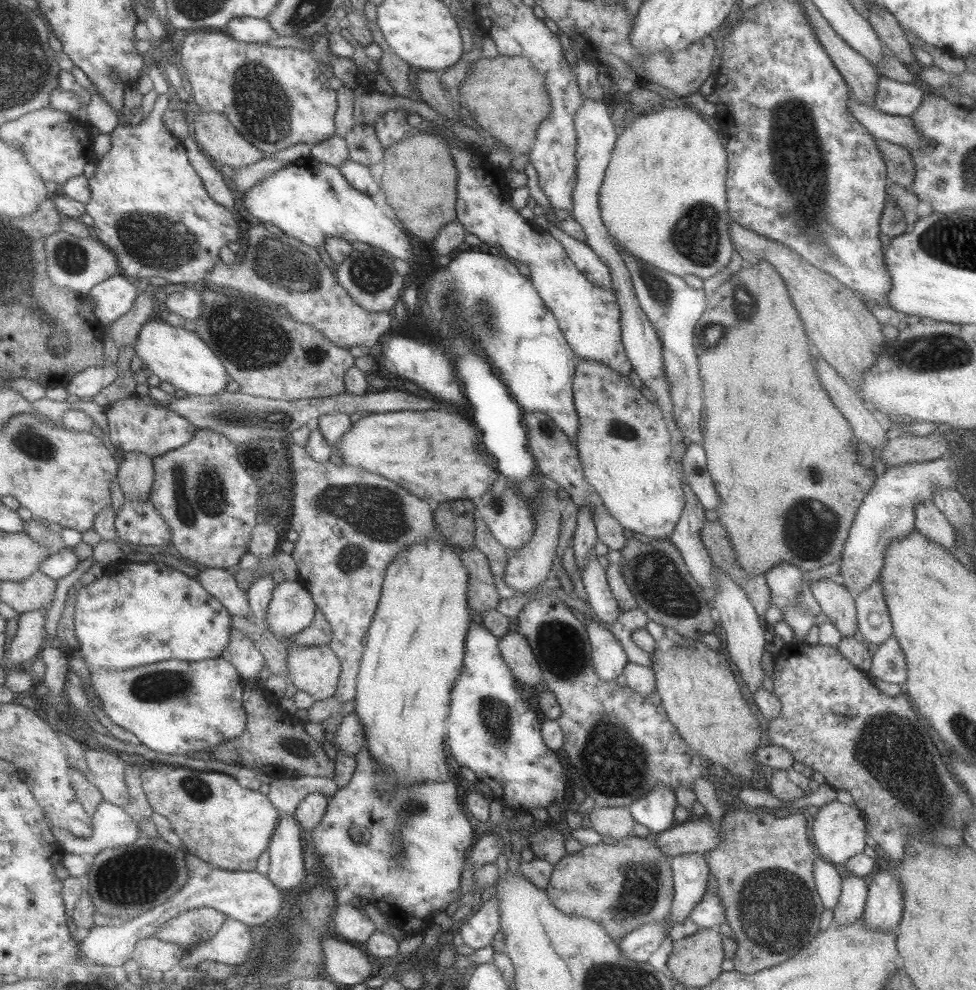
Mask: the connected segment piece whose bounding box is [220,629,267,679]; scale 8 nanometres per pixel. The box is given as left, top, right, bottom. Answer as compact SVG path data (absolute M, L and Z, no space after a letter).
M232 630L232 640L221 658L232 662L242 674L243 679L257 679L264 668L266 658L261 654L256 642L240 630Z

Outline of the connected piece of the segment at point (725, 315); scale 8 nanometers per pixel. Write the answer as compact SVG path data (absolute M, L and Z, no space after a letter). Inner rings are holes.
M761 261L751 267L744 267L737 273L729 276L726 281L712 293L713 296L706 298L705 312L701 314L693 329L693 349L698 362L698 373L703 382L702 386L702 403L704 404L702 428L702 447L706 454L706 471L711 477L713 487L717 491L718 503L715 505L717 522L726 530L728 539L736 556L738 565L746 572L749 578L758 574L764 574L776 564L788 562L802 571L814 571L820 566L825 566L835 562L840 557L845 539L848 535L853 517L856 515L858 506L862 498L875 484L876 475L873 470L869 470L857 462L856 450L858 440L854 435L851 425L843 418L843 415L833 406L827 393L823 390L821 383L816 377L816 372L812 365L812 360L817 358L815 350L811 347L808 336L805 334L803 323L793 308L791 299L787 294L787 288L779 274L770 266L768 262ZM733 310L739 312L739 316L733 316Z

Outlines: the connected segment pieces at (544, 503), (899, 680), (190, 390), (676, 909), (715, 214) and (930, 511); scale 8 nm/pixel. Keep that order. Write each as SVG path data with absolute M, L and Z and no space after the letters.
M544 490L543 496L538 501L536 533L532 541L516 549L516 553L508 560L508 567L504 574L504 582L517 592L529 592L545 584L545 580L552 577L553 560L558 554L561 538L562 512L559 510L559 498L556 492Z
M891 636L874 647L870 660L868 676L891 684L904 684L907 676L906 662L903 651Z
M151 319L142 326L135 351L137 357L152 371L152 374L161 381L164 380L175 388L186 391L189 395L207 396L222 393L226 391L225 386L231 380L224 363L199 334L183 327L173 326L163 320Z
M681 853L669 858L673 896L667 916L668 928L681 924L705 893L708 866L701 853Z
M688 105L664 108L661 111L655 111L644 116L640 114L635 115L631 120L631 124L623 128L616 138L598 192L601 221L603 225L605 225L605 229L607 229L609 237L612 239L612 244L619 249L619 251L625 251L625 253L639 258L644 264L649 264L649 266L653 266L658 270L673 274L677 277L693 275L703 280L724 270L727 264L729 264L729 258L731 258L733 250L731 250L732 243L729 239L729 224L731 224L731 220L728 214L725 196L727 158L723 140L723 138L718 138L716 135L715 126L711 119L707 119L703 115L698 115L691 111Z
M930 500L916 502L913 507L914 528L932 543L941 545L952 551L955 540L955 530L942 512Z

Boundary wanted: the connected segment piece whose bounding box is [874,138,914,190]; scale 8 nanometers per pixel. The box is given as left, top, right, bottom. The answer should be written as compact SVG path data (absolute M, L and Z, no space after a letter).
M874 138L886 168L886 184L895 183L910 190L913 180L913 163L908 150L899 145Z

